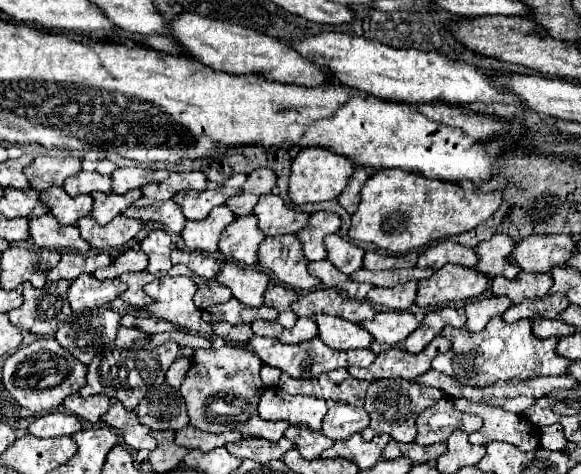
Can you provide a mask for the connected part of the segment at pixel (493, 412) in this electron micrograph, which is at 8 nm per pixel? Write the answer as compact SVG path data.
M456 398L454 406L460 412L478 414L484 420L484 426L478 432L470 434L472 444L486 446L492 440L500 440L500 442L514 444L516 448L520 448L524 452L534 450L540 444L538 428L534 424L526 422L524 416L506 412L498 406L478 404L472 400L462 400L462 398Z

